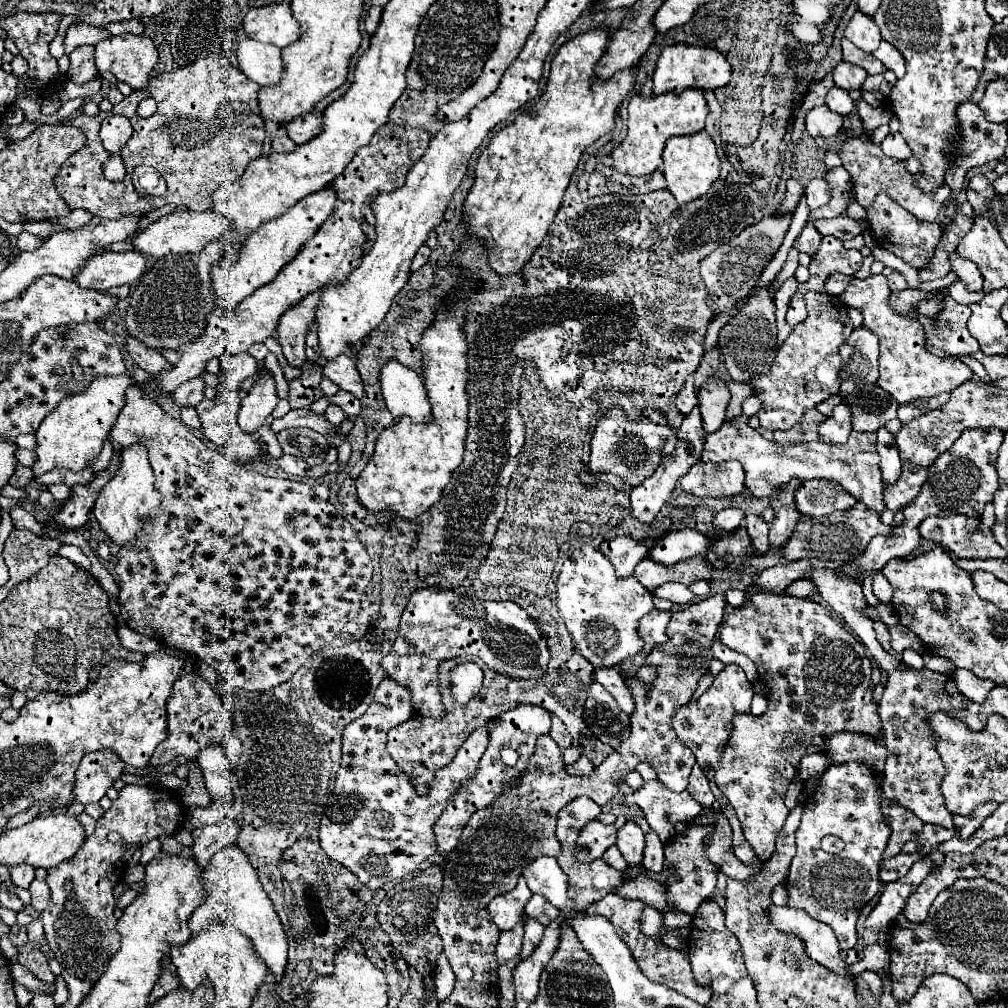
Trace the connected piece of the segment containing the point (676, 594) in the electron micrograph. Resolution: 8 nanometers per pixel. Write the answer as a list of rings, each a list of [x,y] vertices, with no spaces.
[[[677,582],[659,586],[659,588],[655,590],[655,596],[667,598],[667,600],[671,600],[673,604],[685,604],[685,602],[693,602],[693,600],[695,600],[695,594],[693,594],[687,586],[677,584]]]

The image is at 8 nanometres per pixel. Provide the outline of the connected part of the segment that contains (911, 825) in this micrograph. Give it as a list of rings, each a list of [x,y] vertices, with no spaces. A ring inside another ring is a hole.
[[[881,800],[881,812],[885,816],[885,822],[891,828],[891,836],[889,836],[887,848],[883,852],[883,858],[887,860],[887,858],[897,856],[905,842],[911,842],[919,836],[923,822],[911,810],[907,810],[895,802],[883,802]]]

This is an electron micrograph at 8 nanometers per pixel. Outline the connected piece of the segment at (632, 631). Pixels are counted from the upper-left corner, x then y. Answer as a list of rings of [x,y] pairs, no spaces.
[[[583,544],[581,550],[575,550],[563,562],[557,578],[557,604],[567,630],[573,634],[577,652],[595,668],[617,668],[643,650],[637,626],[639,620],[653,610],[653,596],[635,580],[635,576],[619,580],[611,562],[597,548]]]

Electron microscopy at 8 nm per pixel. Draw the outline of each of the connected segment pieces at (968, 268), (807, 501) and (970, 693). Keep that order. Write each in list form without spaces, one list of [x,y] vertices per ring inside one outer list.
[[[955,252],[955,254],[951,254],[951,268],[957,272],[959,280],[967,286],[967,290],[983,290],[981,272],[971,260],[967,260]]]
[[[805,480],[795,490],[795,508],[801,516],[821,518],[835,510],[847,510],[857,500],[833,480]]]
[[[955,668],[955,670],[953,670],[953,678],[955,678],[959,690],[961,690],[969,700],[973,698],[975,702],[983,702],[985,696],[987,696],[987,692],[989,692],[989,688],[995,686],[995,684],[991,684],[989,680],[979,680],[979,678],[975,678],[971,672],[961,670],[961,668]]]

